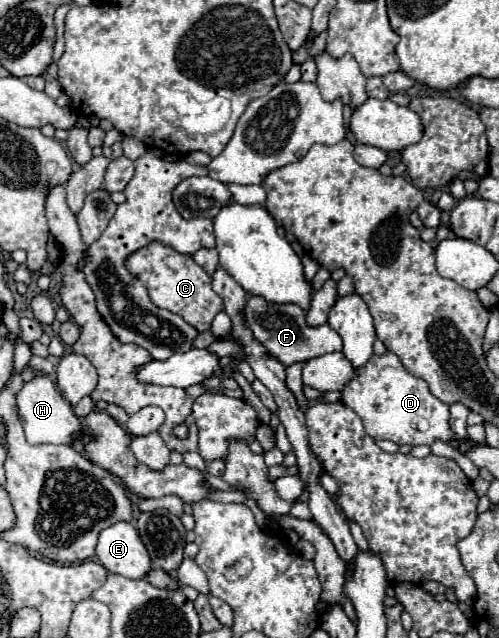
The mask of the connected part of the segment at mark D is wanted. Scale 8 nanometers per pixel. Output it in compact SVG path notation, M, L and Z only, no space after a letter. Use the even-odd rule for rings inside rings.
M394 353L372 355L370 361L356 371L356 377L342 391L342 403L360 415L364 429L372 439L388 439L398 445L412 447L444 441L454 449L460 447L460 441L454 437L448 423L448 405L430 393L424 379L408 373Z

